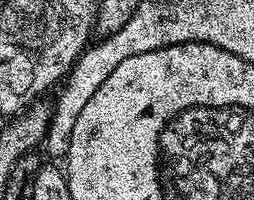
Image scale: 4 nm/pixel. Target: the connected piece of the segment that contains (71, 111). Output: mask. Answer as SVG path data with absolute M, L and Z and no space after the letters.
M127 24L121 26L121 30L110 33L106 40L107 44L99 44L96 48L91 46L83 52L65 77L65 83L62 85L63 93L53 100L51 125L45 141L45 149L47 148L48 154L51 155L48 157L66 157L69 150L69 138L73 138L73 122L77 122L77 114L81 114L85 102L89 102L89 98L93 98L97 86L101 86L101 82L105 82L105 78L109 78L109 74L113 74L113 70L117 70L117 66L121 62L125 62L125 58L133 58L133 54L145 54L149 50L159 48L155 44L135 44L135 36L127 36Z

